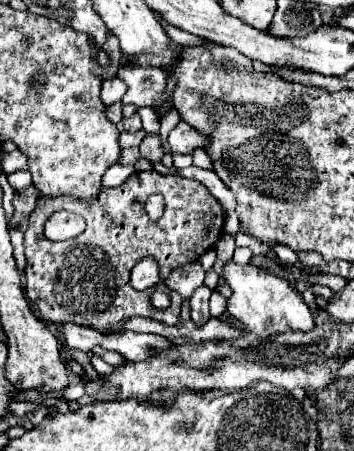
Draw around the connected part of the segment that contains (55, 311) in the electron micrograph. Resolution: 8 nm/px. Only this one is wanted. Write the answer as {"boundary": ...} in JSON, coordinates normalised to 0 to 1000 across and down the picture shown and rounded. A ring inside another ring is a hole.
{"boundary":[[[441,377],[412,381],[379,381],[345,412],[328,417],[294,417],[266,443],[243,443],[249,452],[232,452],[226,443],[198,443],[198,435],[164,435],[136,439],[113,435],[102,466],[85,475],[85,497],[73,510],[68,545],[73,545],[73,656],[85,665],[85,678],[96,683],[102,701],[124,714],[203,714],[220,723],[254,723],[282,732],[288,741],[316,741],[322,732],[345,727],[373,701],[407,701],[435,705],[458,718],[492,723],[503,718],[508,674],[514,661],[503,647],[469,639],[469,652],[480,656],[480,678],[469,687],[452,687],[429,674],[429,643],[390,647],[367,634],[367,599],[379,585],[390,585],[407,568],[435,568],[435,576],[452,590],[458,621],[503,590],[520,590],[531,581],[554,581],[576,559],[610,545],[621,532],[621,514],[633,510],[633,461],[627,452],[593,430],[593,421],[559,404],[559,399],[525,399],[503,386],[458,390]],[[458,430],[469,443],[463,475],[429,492],[407,466],[407,452],[418,435]],[[158,466],[203,466],[243,488],[243,510],[220,519],[215,528],[198,528],[186,537],[147,537],[124,523],[124,492],[158,470]]]}

